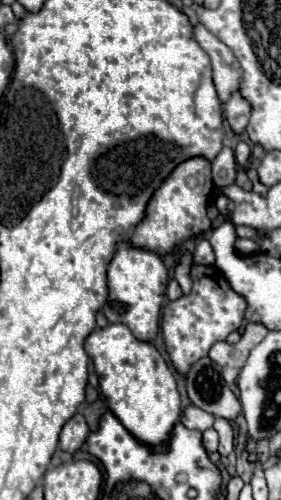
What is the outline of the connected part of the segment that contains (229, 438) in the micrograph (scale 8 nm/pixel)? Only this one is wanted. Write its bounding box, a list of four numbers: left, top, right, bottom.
[214,418,234,456]

